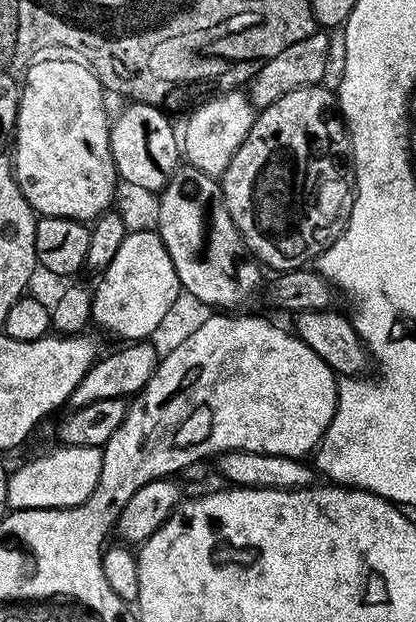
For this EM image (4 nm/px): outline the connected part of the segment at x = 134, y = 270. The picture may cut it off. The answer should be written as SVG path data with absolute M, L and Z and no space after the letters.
M155 230L128 231L98 282L99 289L95 288L92 295L91 320L120 336L123 342L143 342L151 338L181 297L173 258L169 258L169 250L165 250L165 242L161 242Z

